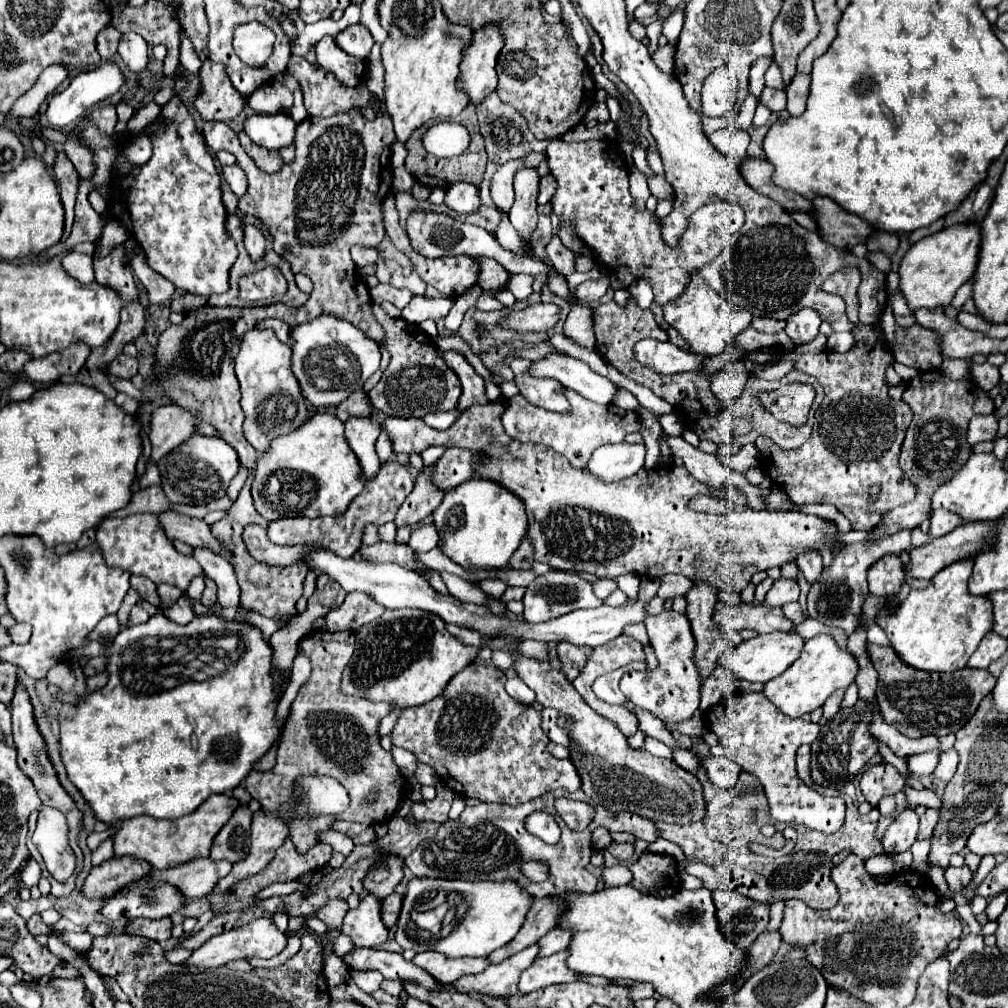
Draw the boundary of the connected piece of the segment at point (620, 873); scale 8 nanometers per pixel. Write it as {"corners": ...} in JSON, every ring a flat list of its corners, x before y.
{"corners":[[617,864,613,868,605,868,603,878,607,882,607,886,619,886,619,884,629,884,633,880,629,868,625,864]]}

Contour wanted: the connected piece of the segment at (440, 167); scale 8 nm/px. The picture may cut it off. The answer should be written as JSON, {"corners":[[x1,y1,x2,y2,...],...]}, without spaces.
{"corners":[[469,104,459,116,453,118,453,122,463,124,463,126,469,130,469,134,471,134,469,148,467,148,463,154,459,154,459,156,453,156,453,158,445,158,445,160,443,160,443,158,437,158,437,156,433,156,433,154,429,154,427,150,423,150,423,146,421,146,421,134,425,132,425,126,417,128,417,130,411,134,411,138,405,142,405,146,407,146,405,166,407,166,407,170,415,176,415,180,419,180,419,182,425,184,425,186,431,186,431,188,435,188,435,186,447,188,447,186,451,186,451,184,455,184,455,182,471,182,471,184,475,184,475,186,481,184,481,178,483,178,483,172,485,172,487,154,485,154,485,146,483,146,483,136,479,134,479,128,477,128,475,106]]}

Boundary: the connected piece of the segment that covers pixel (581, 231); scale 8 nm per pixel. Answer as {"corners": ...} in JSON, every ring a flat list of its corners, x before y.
{"corners":[[553,140,547,148,547,164,557,180,557,192,551,198,551,210,557,214,561,222,571,222,575,226,577,238,587,244,591,250,595,250,595,258,601,266,609,266,617,270,619,266,627,264,639,278,649,278,653,292,655,292,655,302,657,304,667,304,671,298,677,298,681,290,685,290,689,282,689,272,695,266,703,266,711,262,731,240,731,236,743,226,743,210,739,206,733,206,729,202,713,202,707,206,701,206,693,218,689,218,689,228,685,230,681,238,681,250,669,248,659,232,657,222,653,216,645,212,635,212,633,198,629,194,629,172,625,168,625,162,621,160,617,152,617,142,611,140,589,140,589,142,563,142,563,140]]}

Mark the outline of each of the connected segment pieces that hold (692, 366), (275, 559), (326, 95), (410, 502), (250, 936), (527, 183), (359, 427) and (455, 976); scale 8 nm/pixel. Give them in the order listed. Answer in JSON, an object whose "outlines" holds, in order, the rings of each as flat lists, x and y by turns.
{"outlines":[[[643,338,635,344,635,358,661,374,701,370,703,362,707,360,703,354,683,350,671,342,659,342,653,338]],[[249,524,243,528,243,542,247,546,247,552,257,560,265,564,277,564,277,566,289,566,295,564,295,558,299,558,299,550,305,550,307,546,277,546,269,542,265,530,257,524]],[[292,55,289,59,287,71,299,81,303,93,303,100,305,100,305,110,309,112,309,116,333,116,339,112,347,112,353,106,371,106,375,112,379,112,381,106,381,98,373,96,371,90,367,88,367,84,359,84,353,88,345,88,331,72,323,70,321,66,313,66,309,64,303,57]],[[429,464,417,476,413,494,407,498,407,502,403,502,403,506,395,516,397,526,405,526,405,524,415,526,441,504,445,492,433,484,433,472,435,472,435,464]],[[257,918,245,926,233,928,229,932,223,932,219,936,209,938,201,948,193,950,191,958,185,964,193,964,193,966,203,966,203,968,215,968,215,966,223,966,231,960,249,960,249,958,273,958,277,956,287,944,287,934,281,932,273,920,269,918]],[[523,168,515,174,515,202,509,210,509,220,525,246,529,246,531,232,537,228,537,192,539,174,535,168]],[[377,414,363,418,349,418,345,422,345,436,361,462,365,480,371,480,381,466,381,460,375,452,375,442,379,432,381,432,381,422,377,420]],[[421,952,413,960,443,984,453,984,465,974,479,974,491,964,489,958,447,958,439,952]]]}

